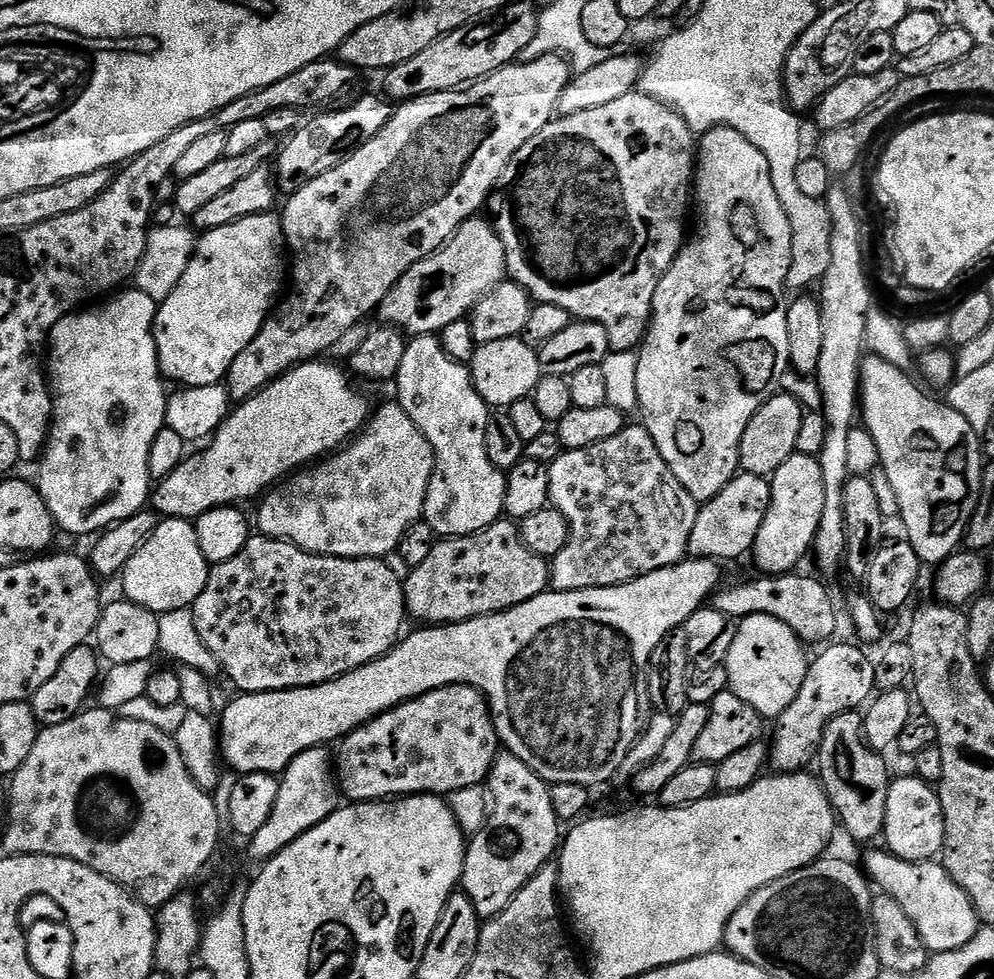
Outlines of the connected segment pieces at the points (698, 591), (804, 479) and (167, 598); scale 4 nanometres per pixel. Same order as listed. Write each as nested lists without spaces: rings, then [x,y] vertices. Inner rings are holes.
[[[685,558],[674,566],[666,566],[662,570],[654,570],[654,574],[646,574],[642,578],[634,578],[625,584],[610,586],[609,588],[587,588],[577,592],[558,592],[549,590],[540,596],[530,598],[530,602],[522,602],[505,612],[495,612],[489,616],[479,616],[463,620],[457,624],[441,624],[439,626],[420,626],[417,632],[409,631],[385,656],[362,666],[358,670],[348,672],[336,680],[325,684],[316,684],[313,688],[288,688],[284,692],[253,692],[251,694],[237,695],[237,700],[232,700],[224,708],[224,717],[218,720],[219,755],[223,763],[237,774],[246,772],[271,772],[283,773],[289,762],[298,754],[302,754],[311,748],[331,745],[331,740],[339,741],[348,736],[356,728],[383,712],[389,712],[399,704],[405,704],[408,700],[418,698],[435,688],[450,686],[451,684],[469,684],[474,686],[487,696],[488,705],[492,711],[492,721],[496,727],[496,733],[501,745],[511,756],[516,756],[530,770],[537,772],[549,785],[562,783],[576,783],[585,786],[592,784],[607,785],[612,775],[622,766],[622,760],[629,754],[636,744],[650,716],[650,701],[648,699],[648,663],[654,654],[654,650],[670,633],[677,631],[698,609],[705,607],[706,601],[721,587],[721,565],[715,560],[697,560]]]
[[[792,456],[770,477],[772,497],[762,530],[754,549],[756,564],[761,573],[783,576],[799,569],[800,559],[813,551],[818,522],[822,518],[822,506],[826,506],[826,490],[822,490],[822,466],[815,456]]]
[[[164,518],[154,534],[130,558],[122,573],[123,595],[138,606],[157,614],[191,609],[208,581],[210,565],[198,546],[196,525],[191,520]]]

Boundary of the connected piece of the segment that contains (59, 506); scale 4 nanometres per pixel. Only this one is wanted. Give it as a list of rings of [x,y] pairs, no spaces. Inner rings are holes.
[[[128,290],[117,291],[115,294],[109,295],[103,302],[100,302],[105,302],[105,304],[97,303],[95,306],[88,306],[83,310],[69,312],[48,333],[46,379],[52,394],[52,422],[48,433],[48,442],[44,445],[42,459],[39,461],[41,464],[38,487],[40,497],[46,502],[46,506],[50,510],[52,519],[56,521],[59,531],[69,532],[73,538],[88,535],[91,537],[93,534],[99,534],[111,528],[112,525],[120,524],[126,518],[130,518],[135,512],[141,511],[149,503],[150,477],[148,475],[148,455],[150,454],[150,446],[154,446],[154,438],[158,438],[158,430],[166,427],[164,415],[166,414],[168,397],[163,394],[165,381],[160,375],[160,363],[156,353],[156,334],[154,331],[158,302],[154,298],[150,298],[150,294],[139,290],[131,290],[132,292],[124,291]]]

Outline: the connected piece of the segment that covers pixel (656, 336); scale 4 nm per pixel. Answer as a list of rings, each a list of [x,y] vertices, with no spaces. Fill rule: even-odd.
[[[709,128],[703,133],[698,140],[698,151],[696,153],[696,166],[694,169],[694,220],[696,216],[696,229],[691,229],[690,235],[685,239],[684,246],[679,254],[674,258],[674,262],[670,266],[670,270],[666,270],[666,274],[658,282],[658,290],[654,294],[654,302],[652,303],[652,319],[648,321],[648,332],[644,336],[644,342],[638,349],[638,416],[641,416],[642,427],[648,431],[650,438],[654,438],[654,442],[658,446],[658,450],[662,454],[662,458],[670,466],[670,470],[674,470],[674,478],[678,478],[678,482],[682,482],[682,486],[686,486],[686,490],[698,502],[703,502],[714,498],[722,489],[728,485],[730,481],[738,475],[740,468],[740,447],[742,446],[742,434],[746,434],[746,426],[750,422],[750,418],[754,418],[754,414],[771,396],[777,395],[780,387],[780,379],[789,371],[790,365],[790,337],[786,335],[786,314],[788,313],[789,301],[784,300],[784,292],[786,293],[787,272],[791,268],[791,228],[790,221],[783,210],[781,202],[778,200],[777,191],[774,190],[773,179],[770,178],[770,162],[766,162],[766,154],[762,154],[762,150],[758,150],[758,146],[754,146],[751,136],[746,134],[738,134],[738,130],[733,128]]]

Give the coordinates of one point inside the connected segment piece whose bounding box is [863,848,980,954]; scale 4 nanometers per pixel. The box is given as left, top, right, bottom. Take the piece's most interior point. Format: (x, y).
(946, 919)

